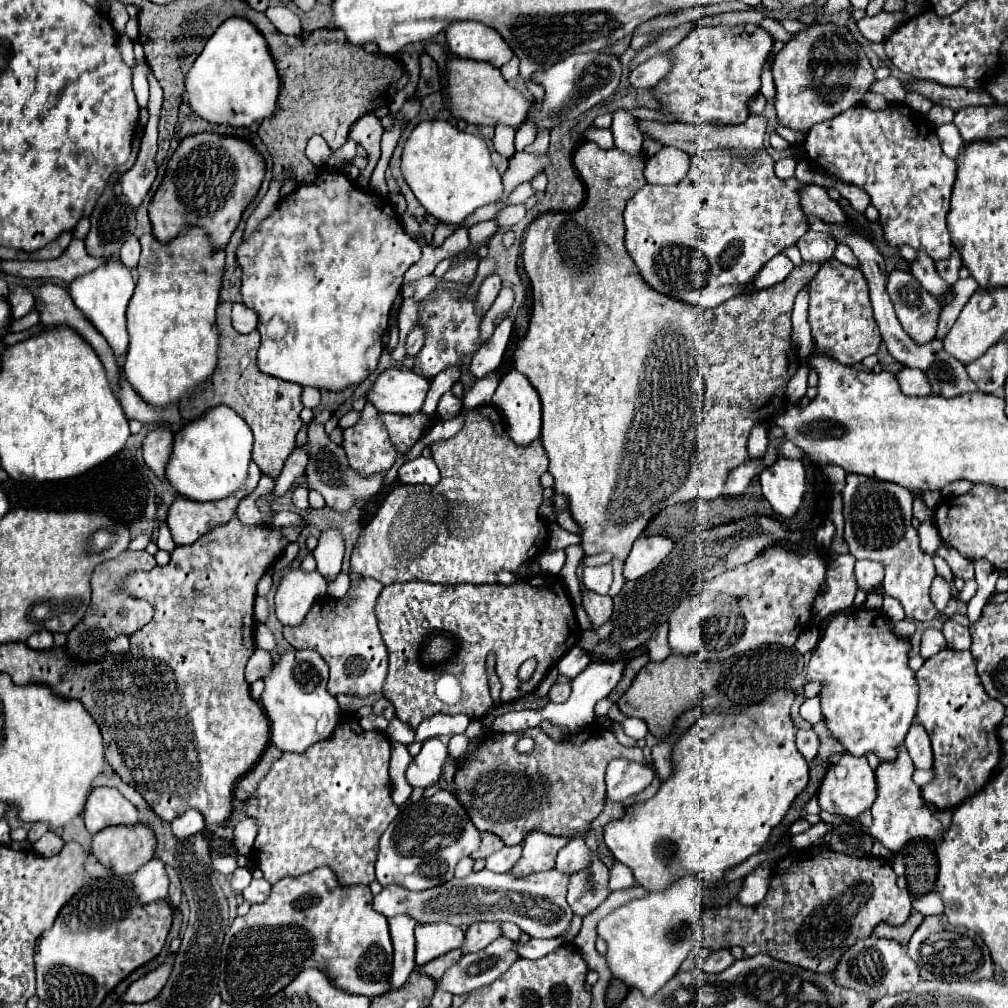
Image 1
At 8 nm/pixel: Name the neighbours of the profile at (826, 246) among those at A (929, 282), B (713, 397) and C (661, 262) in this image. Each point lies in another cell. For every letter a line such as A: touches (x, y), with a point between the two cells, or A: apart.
A: apart
B: touches (811, 261)
C: touches (801, 236)

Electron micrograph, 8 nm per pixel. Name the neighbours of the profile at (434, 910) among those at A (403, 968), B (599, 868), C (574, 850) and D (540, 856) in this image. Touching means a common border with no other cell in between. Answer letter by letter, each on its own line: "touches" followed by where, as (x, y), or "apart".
A: touches (404, 914)
B: touches (566, 897)
C: touches (561, 871)
D: touches (528, 874)

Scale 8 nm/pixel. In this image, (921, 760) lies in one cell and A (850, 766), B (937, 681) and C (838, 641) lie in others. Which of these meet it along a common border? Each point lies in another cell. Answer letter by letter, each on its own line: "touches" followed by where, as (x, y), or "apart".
A: apart
B: touches (930, 741)
C: touches (907, 731)

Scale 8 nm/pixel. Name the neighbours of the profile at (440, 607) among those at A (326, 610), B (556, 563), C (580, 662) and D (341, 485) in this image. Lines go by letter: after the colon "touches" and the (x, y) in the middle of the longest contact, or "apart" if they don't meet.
A: touches (382, 638)
B: touches (549, 574)
C: touches (565, 654)
D: apart

